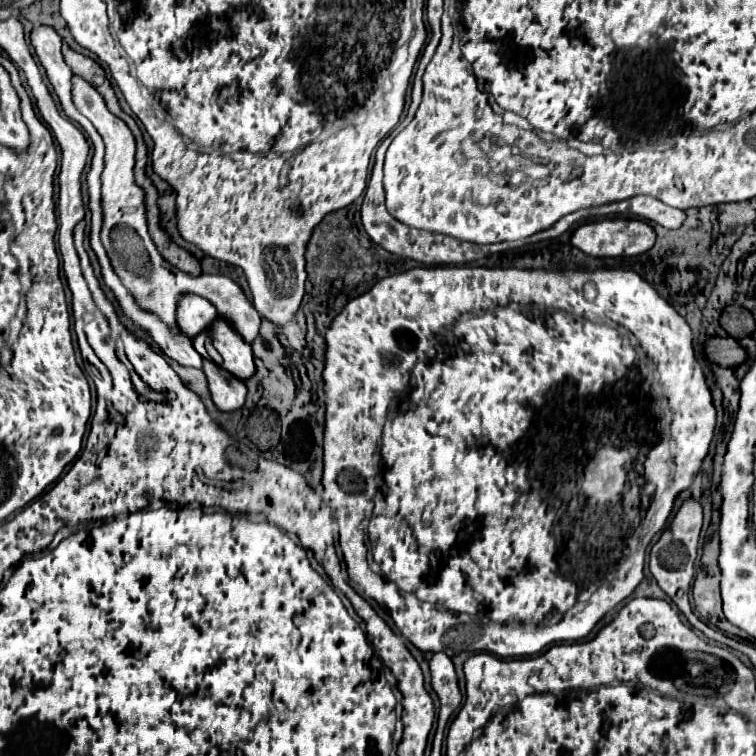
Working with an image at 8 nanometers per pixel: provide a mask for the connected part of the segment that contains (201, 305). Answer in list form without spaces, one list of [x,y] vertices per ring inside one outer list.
[[[184,293],[178,299],[176,323],[190,337],[196,337],[200,331],[204,331],[204,327],[210,327],[210,323],[216,319],[216,315],[218,315],[216,307],[200,295]]]

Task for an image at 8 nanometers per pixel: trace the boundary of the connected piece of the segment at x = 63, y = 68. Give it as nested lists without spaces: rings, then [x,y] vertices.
[[[38,25],[30,33],[30,43],[32,43],[34,51],[36,51],[36,57],[38,57],[40,65],[46,71],[46,77],[48,77],[50,85],[54,87],[54,91],[56,91],[56,95],[60,99],[60,105],[62,105],[66,117],[76,121],[76,123],[80,123],[82,129],[90,135],[92,145],[94,145],[94,155],[104,155],[104,141],[102,141],[102,137],[98,135],[94,125],[84,115],[80,115],[80,111],[74,107],[74,103],[70,99],[72,71],[64,63],[62,53],[60,53],[60,47],[62,47],[60,35],[50,25]]]

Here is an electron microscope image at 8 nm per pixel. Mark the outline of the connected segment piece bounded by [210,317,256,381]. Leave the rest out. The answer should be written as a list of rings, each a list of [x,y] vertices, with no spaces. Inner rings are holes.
[[[218,317],[212,323],[210,337],[212,337],[212,343],[214,343],[216,351],[224,359],[222,367],[226,371],[230,371],[232,375],[236,375],[242,381],[248,379],[256,371],[250,343],[246,343],[244,337],[224,317]]]

